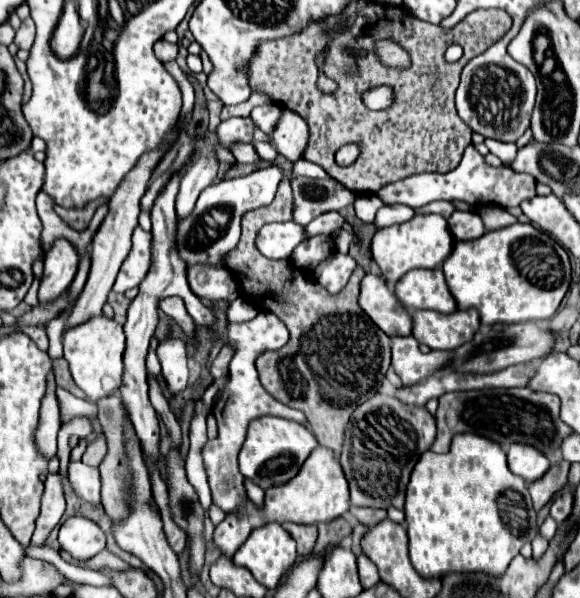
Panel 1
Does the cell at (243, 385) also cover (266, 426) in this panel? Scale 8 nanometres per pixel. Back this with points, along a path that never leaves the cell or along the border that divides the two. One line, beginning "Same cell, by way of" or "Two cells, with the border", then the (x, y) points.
Two cells, with the border (245, 477), (239, 469), (239, 453), (244, 445), (252, 420), (270, 415), (306, 424)

